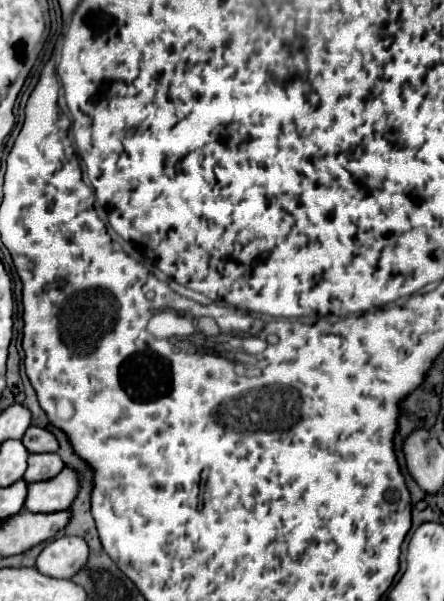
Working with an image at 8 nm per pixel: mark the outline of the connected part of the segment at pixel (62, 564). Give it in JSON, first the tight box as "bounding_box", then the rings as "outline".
{"bounding_box":[36,536,90,578],"outline":[[[64,536],[46,544],[40,552],[36,568],[52,578],[72,578],[86,566],[86,558],[90,558],[90,548],[84,538]]]}

